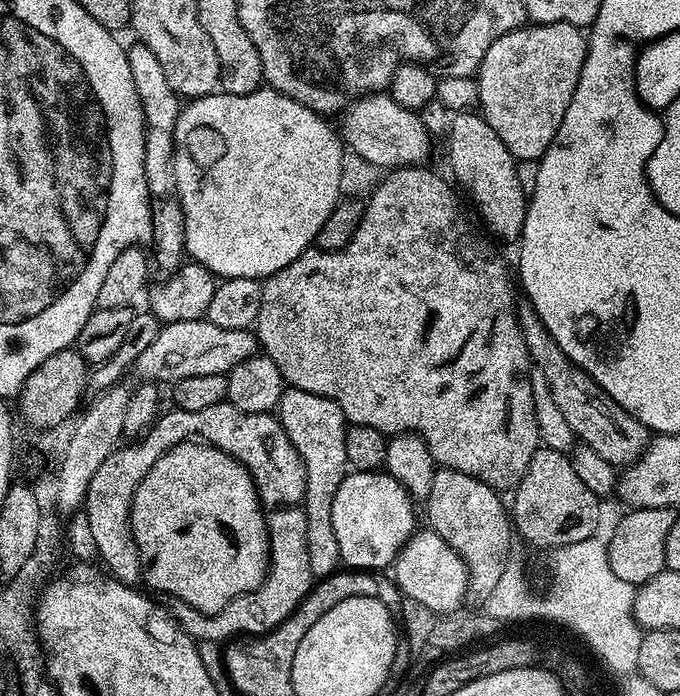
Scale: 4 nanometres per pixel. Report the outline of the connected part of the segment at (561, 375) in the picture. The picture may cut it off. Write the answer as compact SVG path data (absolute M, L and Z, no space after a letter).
M521 303L517 307L516 317L522 330L522 338L526 342L529 361L534 365L535 371L546 378L552 401L558 405L562 418L566 418L573 437L579 443L590 446L590 450L595 450L600 457L606 458L606 462L614 466L635 463L649 445L648 428L642 426L638 418L626 414L626 410L622 410L622 406L618 406L618 402L614 402L614 398L610 398L610 394L606 394L602 386L598 386L598 382L590 378L590 374L583 372L578 365L570 362L570 358L566 358L566 354L562 354L558 342L550 338L546 326L542 326L531 304Z

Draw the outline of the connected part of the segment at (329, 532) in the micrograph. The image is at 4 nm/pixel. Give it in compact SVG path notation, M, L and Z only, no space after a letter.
M289 387L281 394L278 405L280 425L286 430L294 450L306 466L306 550L310 554L310 570L313 577L331 576L341 567L338 538L334 535L334 494L342 486L349 464L346 456L346 421L342 410L330 398L310 394L306 390Z

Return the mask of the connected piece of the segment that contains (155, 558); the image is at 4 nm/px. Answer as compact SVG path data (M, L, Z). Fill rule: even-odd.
M184 441L175 444L170 450L164 452L162 458L150 468L146 477L139 483L131 502L131 532L135 540L136 552L139 554L141 566L141 579L152 589L162 592L164 596L178 597L180 601L194 606L200 613L213 616L220 613L230 601L244 593L252 593L261 585L268 572L269 540L268 528L265 526L264 510L260 504L256 484L244 464L237 462L233 456L218 450L207 442Z

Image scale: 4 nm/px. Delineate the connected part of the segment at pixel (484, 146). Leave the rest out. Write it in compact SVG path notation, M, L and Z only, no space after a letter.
M475 111L455 113L451 117L446 140L448 140L450 168L457 180L455 183L462 190L464 188L476 204L481 216L479 219L482 224L483 222L486 224L485 231L495 239L500 238L512 243L517 241L525 226L528 194L522 190L522 184L518 179L516 158L506 149L498 134L491 130L484 117Z

